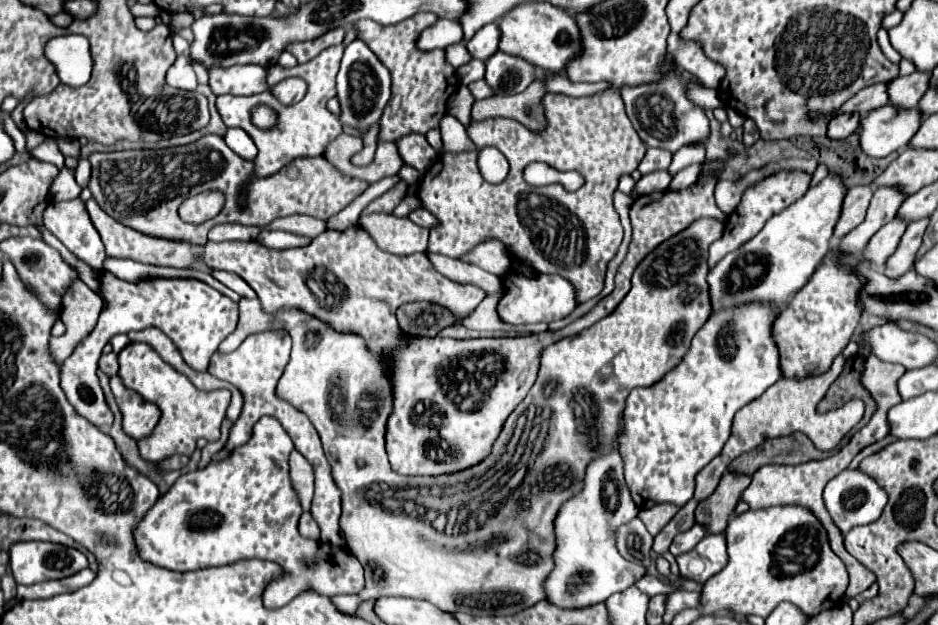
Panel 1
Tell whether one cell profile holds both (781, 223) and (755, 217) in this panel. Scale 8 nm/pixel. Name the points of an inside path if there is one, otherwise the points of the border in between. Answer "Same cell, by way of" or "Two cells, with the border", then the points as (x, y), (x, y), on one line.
Two cells, with the border (734, 251), (741, 248), (754, 236), (757, 236), (758, 232), (762, 230), (772, 216), (782, 213), (790, 204), (802, 198), (806, 192)

